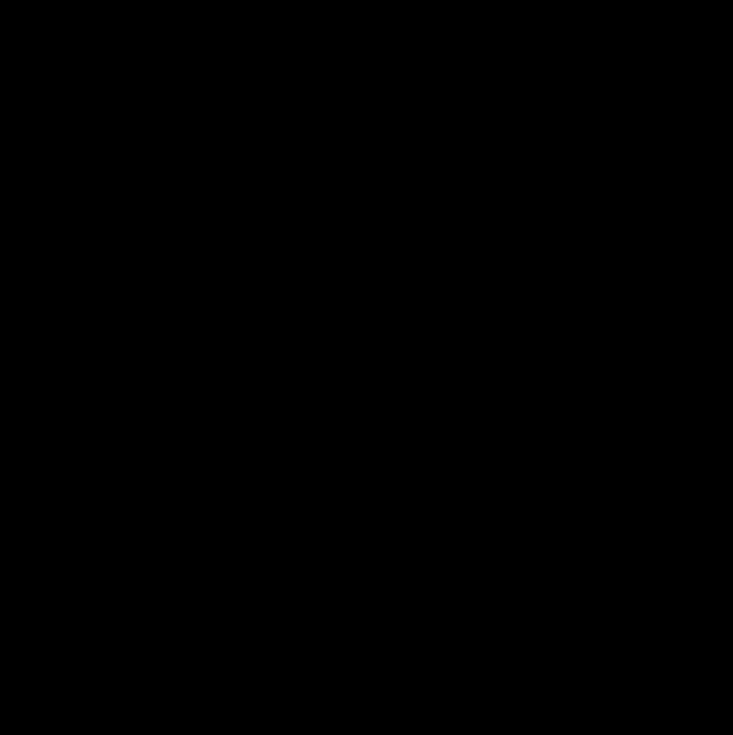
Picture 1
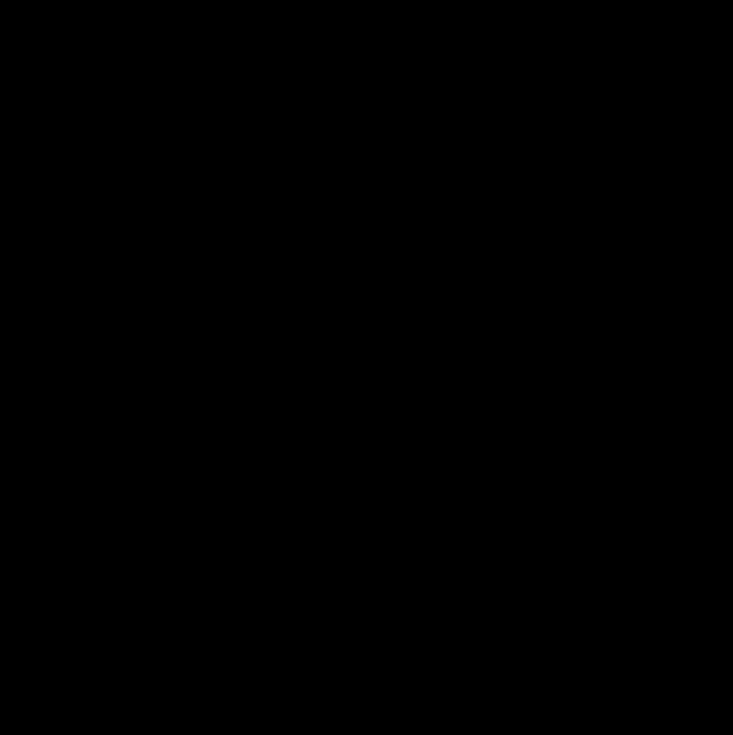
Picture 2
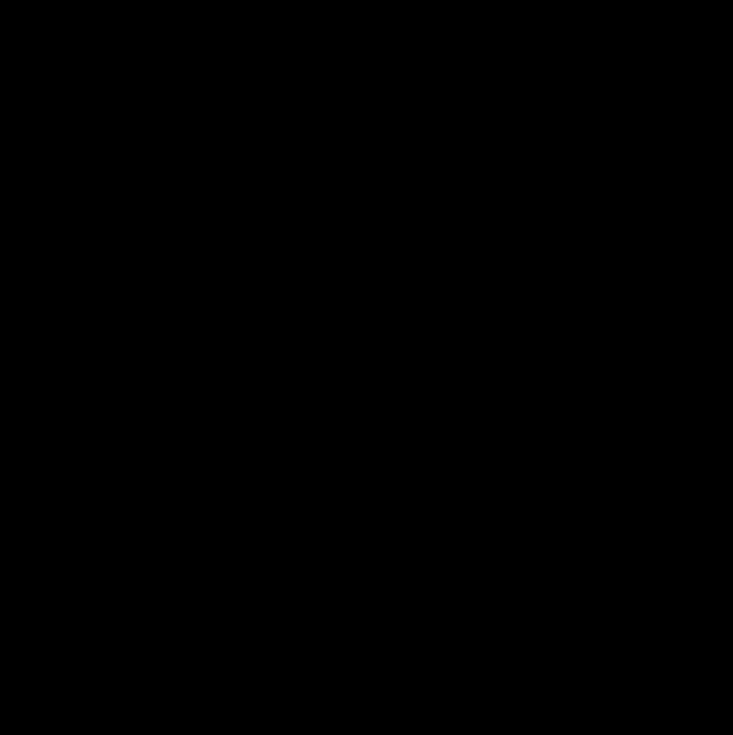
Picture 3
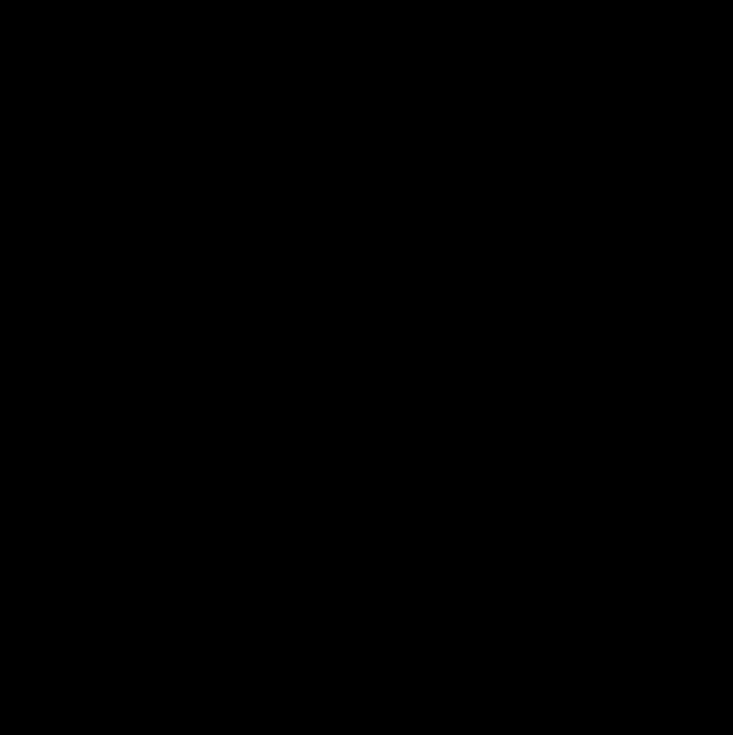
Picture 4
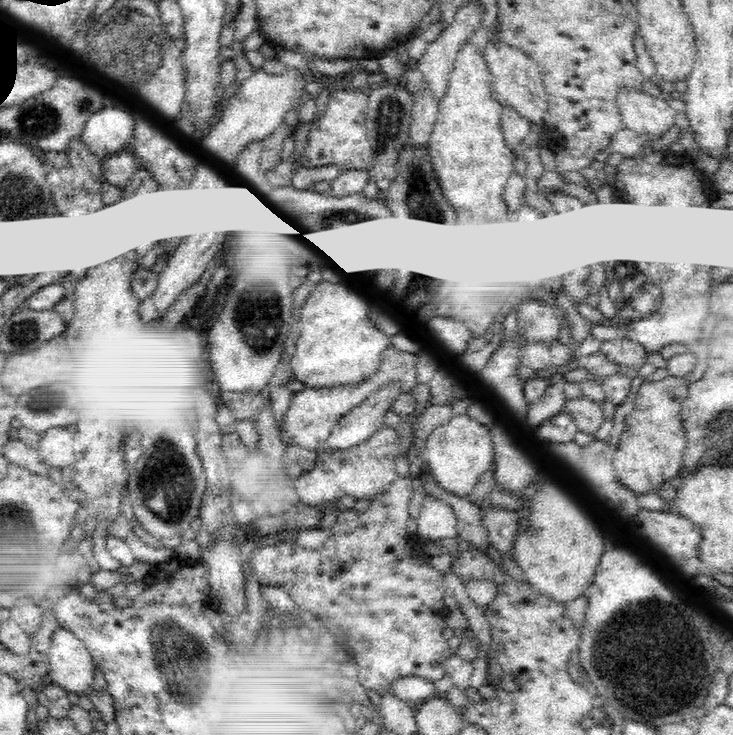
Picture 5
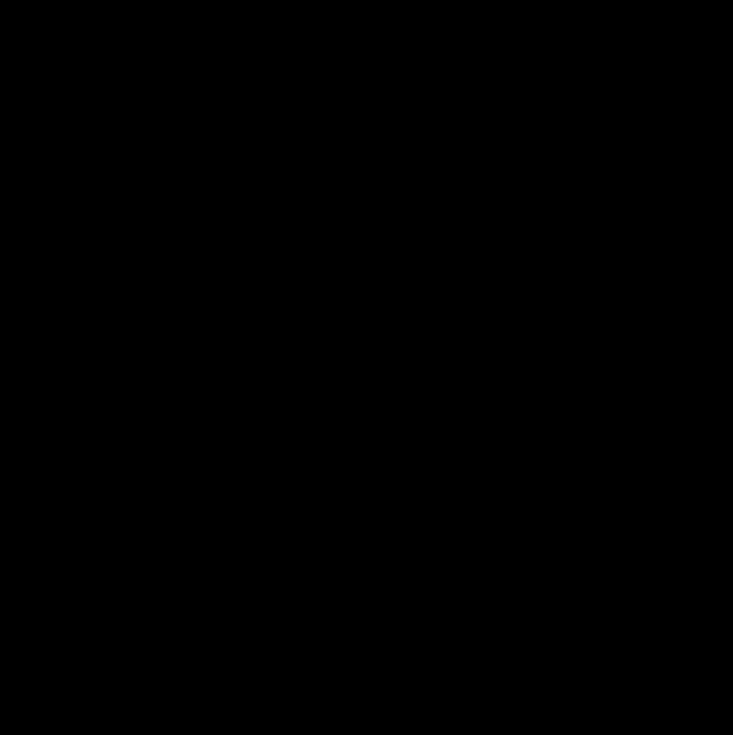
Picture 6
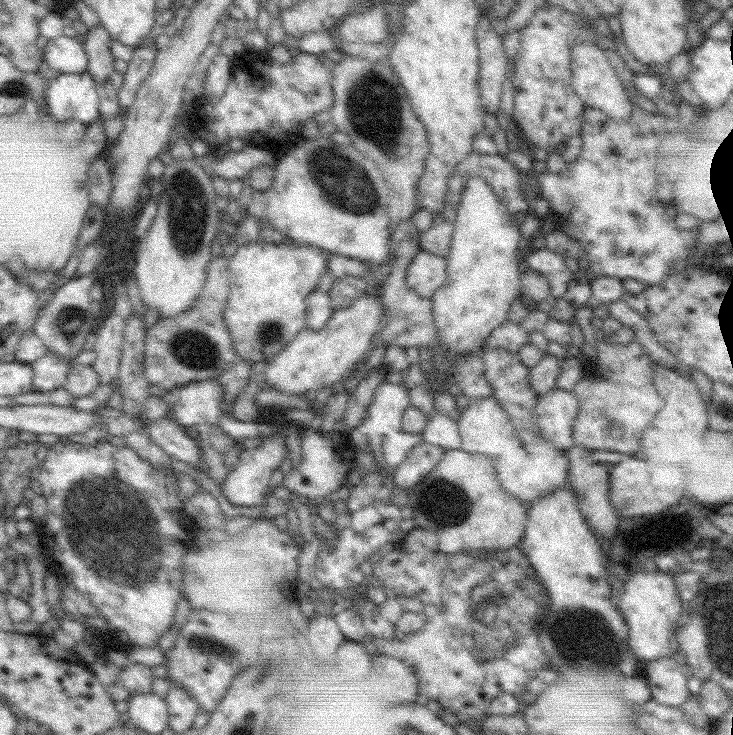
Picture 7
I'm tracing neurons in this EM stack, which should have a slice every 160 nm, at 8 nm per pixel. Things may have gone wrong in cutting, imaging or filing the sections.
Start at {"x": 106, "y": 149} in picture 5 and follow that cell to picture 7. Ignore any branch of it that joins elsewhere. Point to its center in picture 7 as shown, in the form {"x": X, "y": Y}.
{"x": 79, "y": 96}

